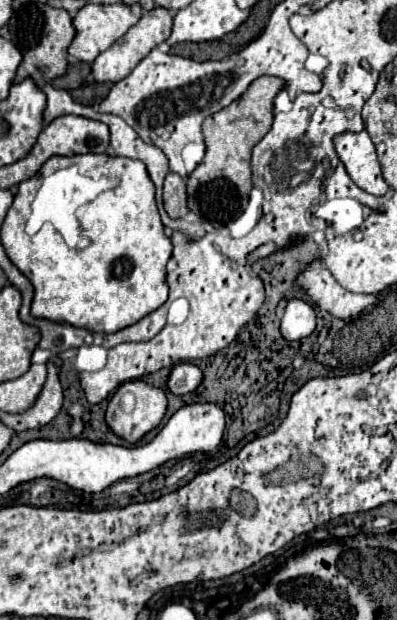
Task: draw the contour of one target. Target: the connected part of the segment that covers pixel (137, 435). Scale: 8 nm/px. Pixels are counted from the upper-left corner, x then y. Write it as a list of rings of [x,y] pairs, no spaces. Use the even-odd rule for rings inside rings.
[[[131,380],[131,382],[121,384],[121,386],[115,390],[115,394],[111,396],[111,400],[109,400],[109,404],[107,404],[107,412],[105,412],[105,424],[109,426],[109,430],[111,430],[115,436],[119,436],[119,438],[135,444],[135,442],[139,442],[147,432],[151,432],[153,428],[159,426],[159,422],[161,422],[163,416],[165,416],[165,410],[167,410],[167,398],[165,398],[165,394],[163,394],[163,390],[153,388],[153,386],[147,386],[143,380]],[[127,394],[133,396],[135,404],[133,404],[133,408],[127,408],[127,410],[125,410],[123,398],[125,398]]]

